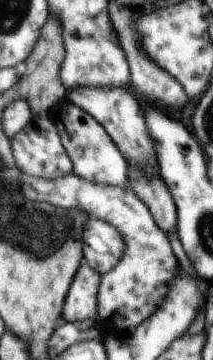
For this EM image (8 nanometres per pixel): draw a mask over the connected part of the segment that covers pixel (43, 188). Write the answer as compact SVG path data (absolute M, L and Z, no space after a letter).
M73 172L59 179L19 174L21 193L26 200L47 202L55 207L78 207L92 218L108 221L124 237L125 251L118 264L101 275L97 292L97 316L111 331L131 329L144 322L160 304L176 274L178 260L167 234L154 222L148 207L127 185L103 185L80 178Z

